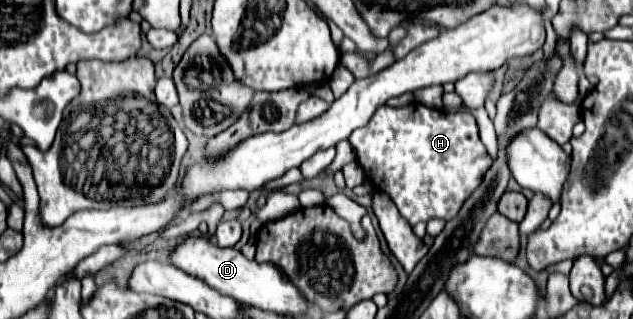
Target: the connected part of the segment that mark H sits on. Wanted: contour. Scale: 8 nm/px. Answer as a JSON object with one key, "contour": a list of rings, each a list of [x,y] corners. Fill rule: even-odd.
{"contour":[[[410,103],[398,109],[382,105],[374,113],[370,123],[356,129],[348,141],[356,151],[356,159],[362,165],[366,179],[378,191],[384,191],[394,201],[400,215],[410,225],[416,225],[420,221],[430,221],[432,217],[446,219],[446,221],[456,217],[456,213],[460,211],[460,205],[464,205],[464,201],[480,185],[484,173],[492,165],[492,159],[478,137],[478,125],[472,115],[468,113],[446,115],[422,103]]]}

